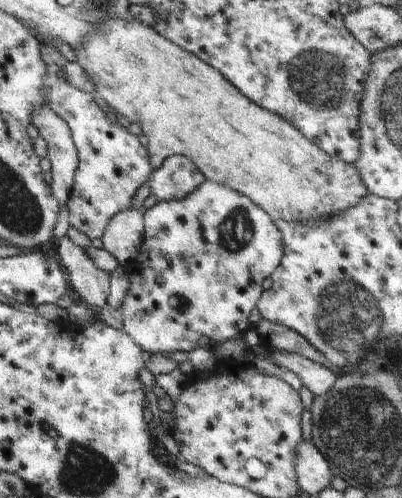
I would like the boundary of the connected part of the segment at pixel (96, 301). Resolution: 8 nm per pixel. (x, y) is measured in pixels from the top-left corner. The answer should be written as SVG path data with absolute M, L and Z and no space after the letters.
M65 236L58 244L62 266L82 300L93 307L105 308L109 297L110 273L100 270L87 252Z

